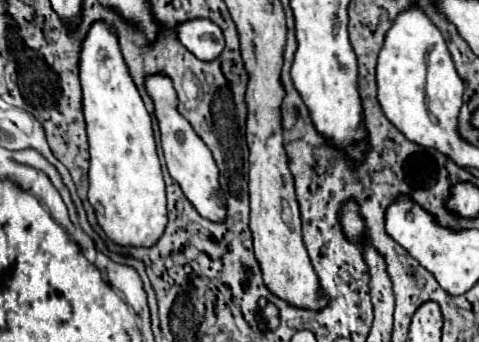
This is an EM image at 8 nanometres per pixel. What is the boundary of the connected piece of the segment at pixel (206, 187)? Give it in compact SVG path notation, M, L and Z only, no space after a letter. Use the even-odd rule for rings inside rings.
M160 73L148 75L144 79L144 85L146 85L146 91L148 91L152 103L154 103L154 113L156 113L158 125L160 125L160 143L162 143L166 167L168 167L172 179L182 187L188 201L196 207L196 211L202 217L206 217L210 221L224 221L224 217L226 217L224 205L220 205L212 195L212 191L216 191L220 187L218 185L218 167L214 163L210 149L196 135L192 125L180 115L178 95L176 95L176 89L174 89L170 77L160 75Z

